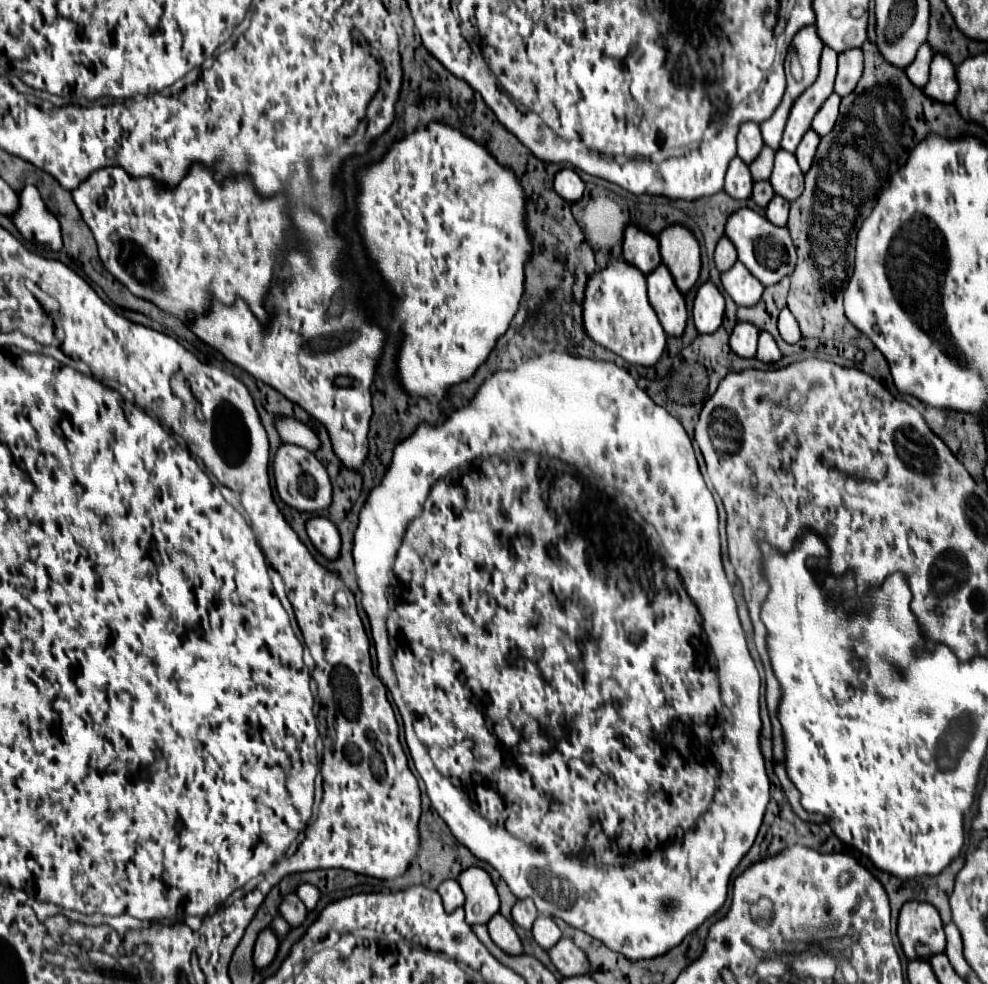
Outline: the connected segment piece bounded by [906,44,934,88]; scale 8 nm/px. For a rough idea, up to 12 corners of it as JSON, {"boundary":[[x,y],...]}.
{"boundary":[[930,46],[918,50],[906,76],[914,86],[926,86],[930,62],[934,58]]}

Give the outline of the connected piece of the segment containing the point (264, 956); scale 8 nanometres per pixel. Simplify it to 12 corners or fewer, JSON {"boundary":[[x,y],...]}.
{"boundary":[[268,926],[254,946],[256,968],[268,966],[278,950],[278,936]]}

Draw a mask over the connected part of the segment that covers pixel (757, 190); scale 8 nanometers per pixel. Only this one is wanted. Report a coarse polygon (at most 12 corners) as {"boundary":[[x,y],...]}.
{"boundary":[[756,182],[752,200],[766,206],[774,196],[770,182]]}

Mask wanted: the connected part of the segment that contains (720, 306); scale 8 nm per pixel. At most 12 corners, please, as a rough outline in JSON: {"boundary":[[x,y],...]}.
{"boundary":[[712,282],[698,288],[692,316],[700,334],[720,328],[724,296]]}

